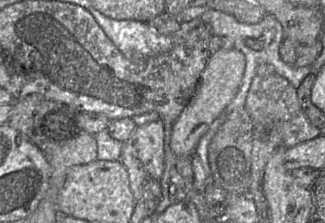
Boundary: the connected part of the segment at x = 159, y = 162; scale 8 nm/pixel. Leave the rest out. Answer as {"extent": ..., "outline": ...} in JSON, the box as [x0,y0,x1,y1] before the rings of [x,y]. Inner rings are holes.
{"extent":[123,119,164,180],"outline":[[[161,119],[137,126],[124,143],[123,153],[141,161],[147,177],[160,180],[164,172],[164,123]]]}

